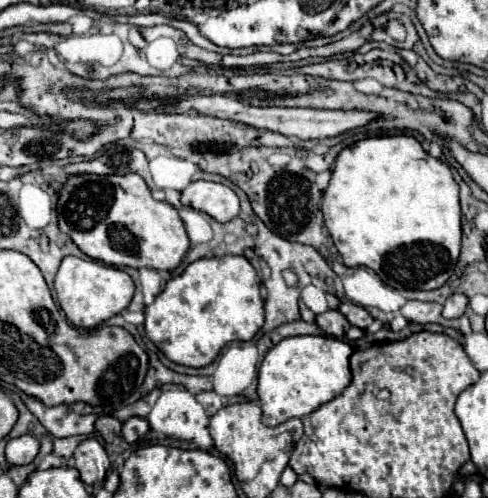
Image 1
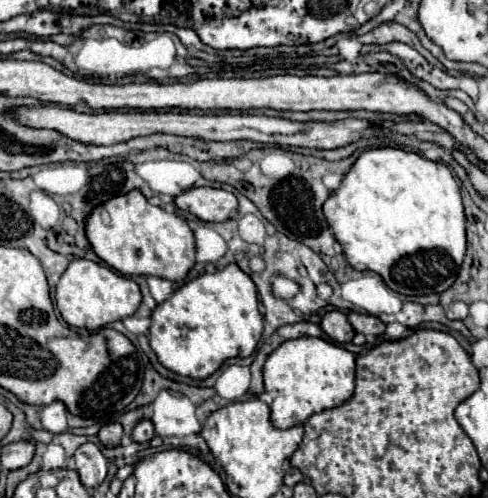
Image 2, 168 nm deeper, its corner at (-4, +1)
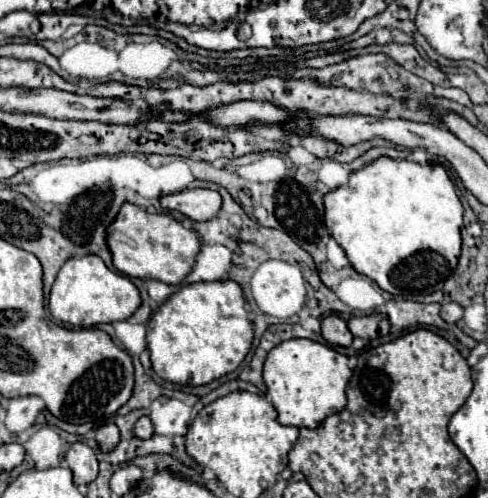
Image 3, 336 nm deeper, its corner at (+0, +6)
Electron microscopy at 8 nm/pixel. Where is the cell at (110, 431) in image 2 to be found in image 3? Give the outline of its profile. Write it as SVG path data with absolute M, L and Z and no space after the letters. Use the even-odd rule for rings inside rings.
M104 424L96 430L96 442L100 446L102 452L108 452L108 450L114 450L116 444L120 442L120 432L118 432L118 426L116 424Z

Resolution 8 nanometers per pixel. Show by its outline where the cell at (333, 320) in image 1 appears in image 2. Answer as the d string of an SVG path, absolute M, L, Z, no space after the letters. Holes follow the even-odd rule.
M330 311L330 313L326 313L326 315L322 317L320 327L322 327L324 333L326 333L332 341L336 341L336 343L350 343L350 341L354 339L354 335L356 335L354 329L350 327L346 315L340 313L340 311Z

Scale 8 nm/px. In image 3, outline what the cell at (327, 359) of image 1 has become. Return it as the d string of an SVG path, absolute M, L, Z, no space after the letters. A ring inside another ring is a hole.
M308 338L280 342L270 350L264 362L264 384L278 412L278 422L284 426L316 428L326 416L344 410L350 376L352 370L344 354Z

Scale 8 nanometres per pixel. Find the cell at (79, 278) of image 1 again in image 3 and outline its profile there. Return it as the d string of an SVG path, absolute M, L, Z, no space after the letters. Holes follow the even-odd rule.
M94 254L66 260L66 264L58 272L58 278L52 286L48 300L48 310L56 320L82 328L92 328L104 322L126 320L136 312L138 306L140 306L140 292L130 282L130 278L112 272L102 262L102 258Z

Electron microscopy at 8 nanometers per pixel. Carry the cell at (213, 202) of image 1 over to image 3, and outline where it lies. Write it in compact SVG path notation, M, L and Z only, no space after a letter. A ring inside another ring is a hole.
M192 188L160 198L164 210L178 210L192 220L212 220L222 208L222 196L210 188Z

